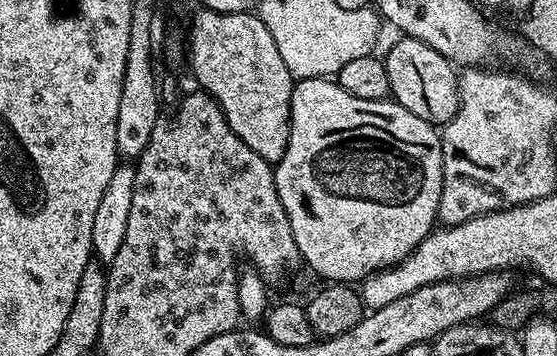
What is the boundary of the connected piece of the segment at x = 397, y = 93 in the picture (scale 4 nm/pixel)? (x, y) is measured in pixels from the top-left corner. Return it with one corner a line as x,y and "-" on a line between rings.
404,36
383,57
383,62
390,78
390,96
396,103
433,126
443,126
454,118
460,105
460,86
451,60
426,46
426,42

